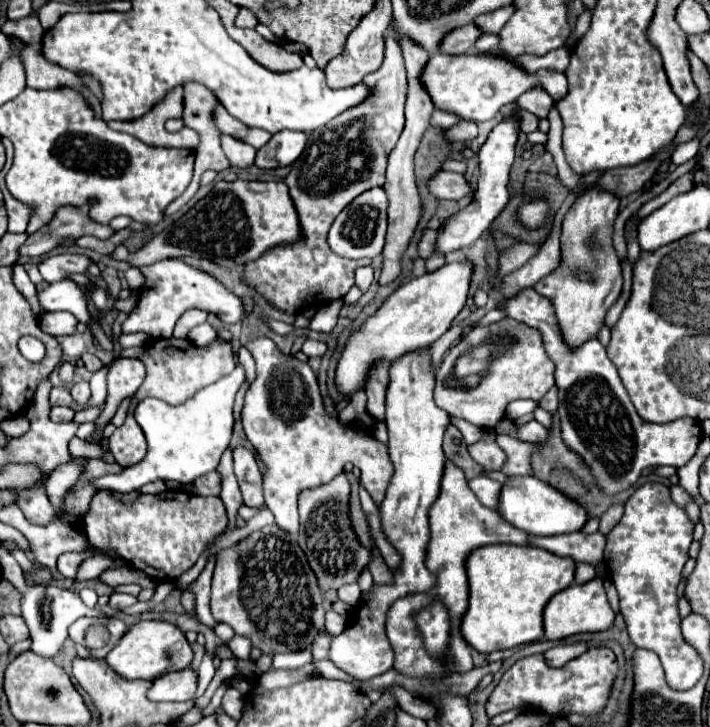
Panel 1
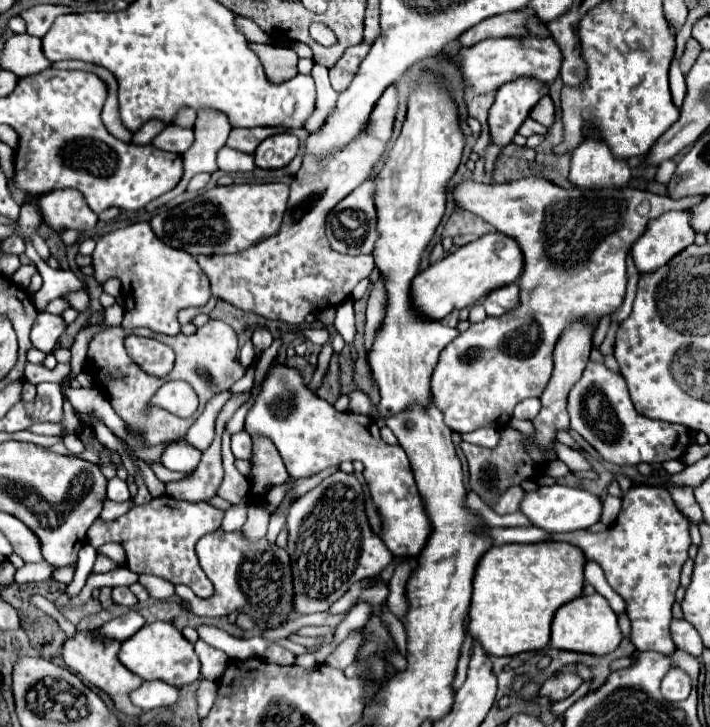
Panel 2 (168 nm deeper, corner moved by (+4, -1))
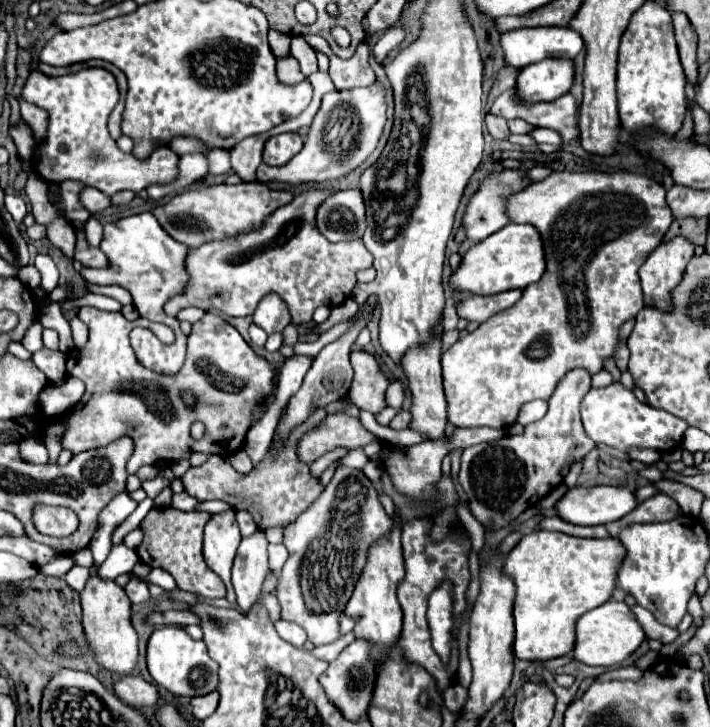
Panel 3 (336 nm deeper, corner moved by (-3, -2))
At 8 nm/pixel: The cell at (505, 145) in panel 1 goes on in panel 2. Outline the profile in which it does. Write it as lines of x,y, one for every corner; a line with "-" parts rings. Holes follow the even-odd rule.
521,77
509,85
503,85
499,91
497,91
497,97
495,97
495,103
493,107
489,109
489,135
491,135
491,143
489,147
485,149
485,173
487,175
493,175
495,171
495,163
501,155
501,151
513,141
513,137
517,135
519,127
523,125
523,121
529,117
529,111
535,107
535,103
549,93
549,87
541,85
539,81
533,81
529,77

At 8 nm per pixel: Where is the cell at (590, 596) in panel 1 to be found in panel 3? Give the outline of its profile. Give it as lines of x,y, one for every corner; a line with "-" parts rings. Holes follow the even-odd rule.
610,600
608,604
602,604
588,614
584,614
576,624
576,646
574,646
574,658
588,664
588,666
616,666
624,662
628,656
632,656
640,644
644,642
644,630
636,622
636,616
626,606
626,602

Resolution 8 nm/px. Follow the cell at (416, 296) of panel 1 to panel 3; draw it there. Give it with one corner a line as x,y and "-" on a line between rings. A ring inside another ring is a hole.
510,222
502,230
488,236
484,242
478,242
472,246
464,258
460,268
452,274
452,286
456,290
468,292
468,294
480,294
490,296
514,288
526,288
532,282
538,282
546,270
546,258
544,258
544,244
540,238
540,232
532,228
530,224
514,224

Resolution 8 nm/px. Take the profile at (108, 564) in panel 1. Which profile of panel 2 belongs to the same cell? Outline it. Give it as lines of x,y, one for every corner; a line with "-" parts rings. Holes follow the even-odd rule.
107,543
107,545
103,545
101,549
97,549
97,553
109,557
109,559
115,561
117,565
123,565
123,563
125,563
125,551
123,551
123,547
121,547
119,543

